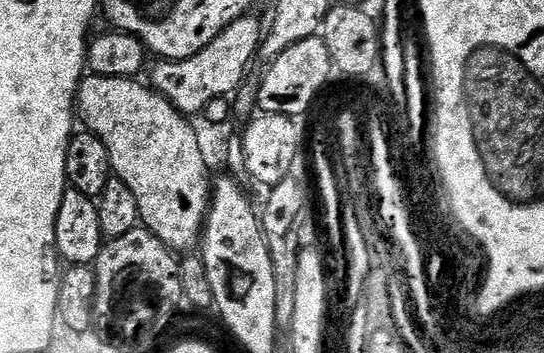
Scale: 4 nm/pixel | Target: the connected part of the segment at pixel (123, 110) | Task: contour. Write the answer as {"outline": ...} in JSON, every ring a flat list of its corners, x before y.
{"outline":[[89,74,84,77,79,86,77,95,77,114,80,121,85,122,86,131,98,136,103,144,105,144,110,156,111,170,114,177,122,180,137,198,138,214,142,225,146,229,153,231,156,236,170,248,172,252,180,252,179,250,187,250,183,252,191,252,191,250,200,245,201,235,203,232,204,221,206,219,207,209,210,206,210,191,211,191,211,170,205,164,203,155,199,148,197,130,195,126,191,126,192,122,180,110,174,107,173,103,167,99,160,91,153,91,145,85,139,83,135,78,121,78,121,77,103,77,94,74]]}

